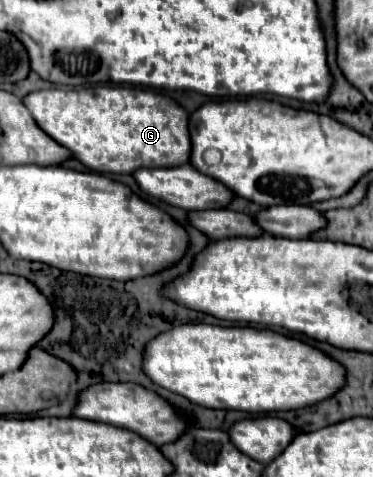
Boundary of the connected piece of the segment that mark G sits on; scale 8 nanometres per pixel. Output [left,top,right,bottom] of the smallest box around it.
[23,85,191,174]

